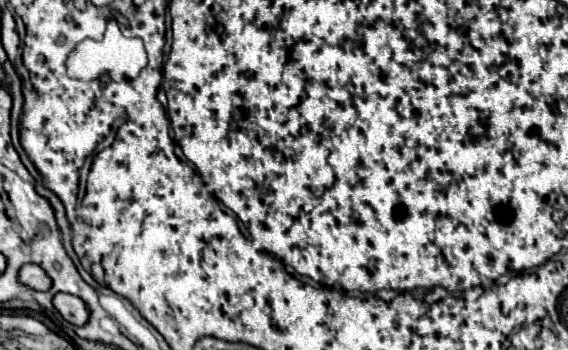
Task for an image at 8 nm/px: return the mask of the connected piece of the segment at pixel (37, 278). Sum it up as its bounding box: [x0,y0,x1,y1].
[20,264,52,290]

